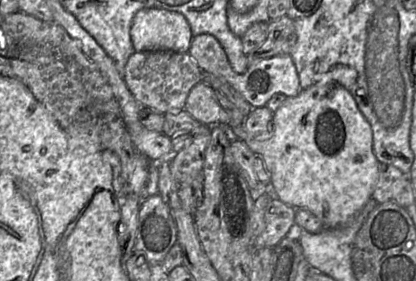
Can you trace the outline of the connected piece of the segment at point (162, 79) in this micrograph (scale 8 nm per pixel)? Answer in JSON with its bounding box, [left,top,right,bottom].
[123,51,202,114]

